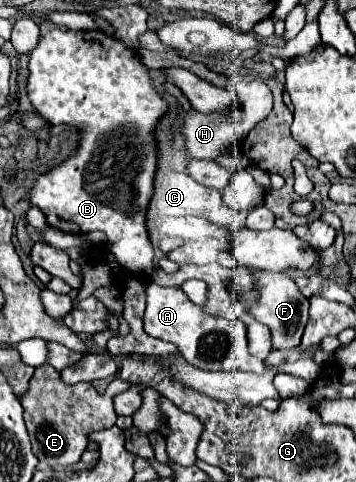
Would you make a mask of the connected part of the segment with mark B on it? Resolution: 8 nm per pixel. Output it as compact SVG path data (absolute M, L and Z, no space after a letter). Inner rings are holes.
M64 28L50 30L34 48L28 62L28 96L50 124L70 124L82 130L82 144L78 152L64 164L38 176L30 190L32 206L40 206L50 226L66 234L88 234L100 230L108 236L108 246L120 266L136 274L150 274L154 262L154 248L146 232L146 206L152 194L152 178L156 170L156 148L152 128L166 112L166 102L150 84L148 68L140 62L134 50L112 36L96 30L74 32Z

